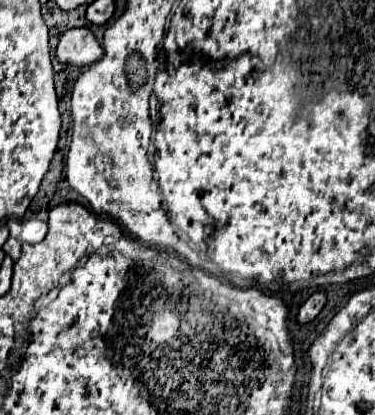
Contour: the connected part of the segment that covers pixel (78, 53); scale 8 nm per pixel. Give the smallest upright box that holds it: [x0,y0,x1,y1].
[56,28,102,66]

